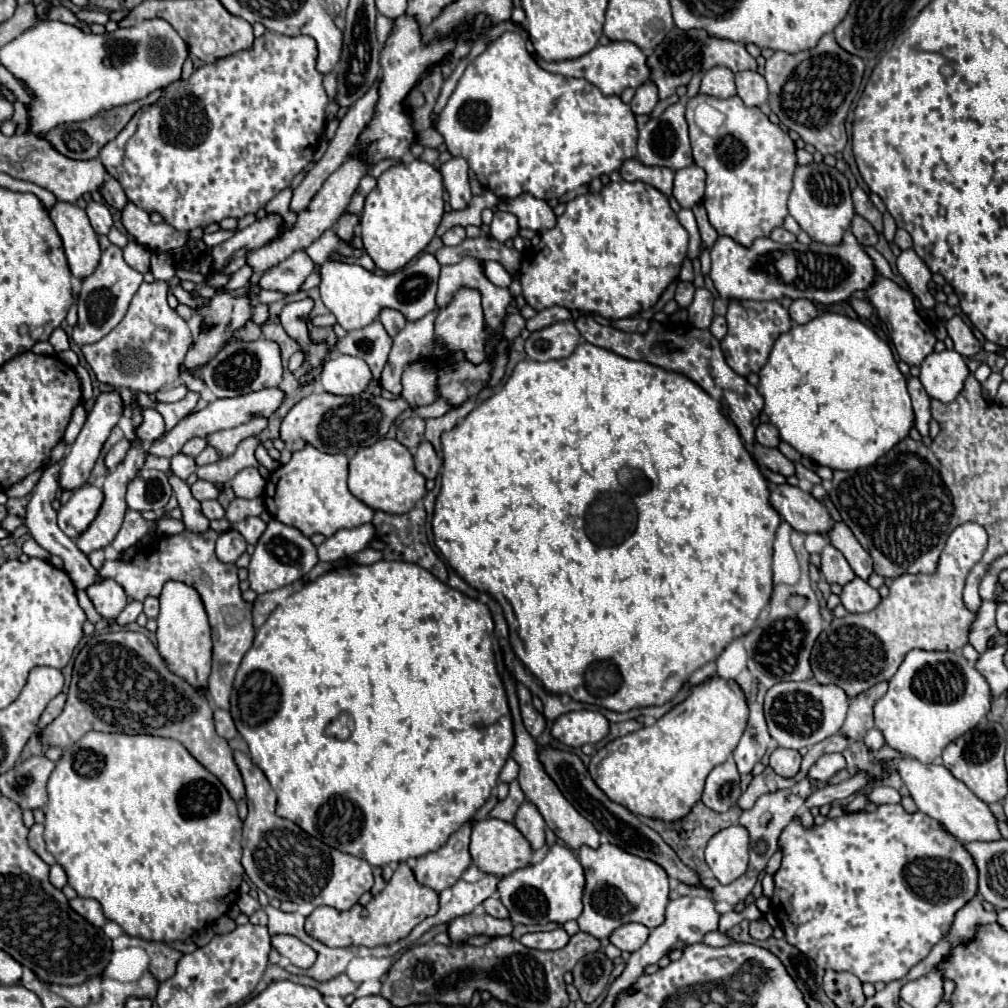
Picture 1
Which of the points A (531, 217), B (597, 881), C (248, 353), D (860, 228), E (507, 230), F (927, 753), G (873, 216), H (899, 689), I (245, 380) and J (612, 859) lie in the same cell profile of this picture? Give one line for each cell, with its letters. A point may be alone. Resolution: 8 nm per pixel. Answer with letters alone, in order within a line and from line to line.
A
B J
C I
D
E
F H
G

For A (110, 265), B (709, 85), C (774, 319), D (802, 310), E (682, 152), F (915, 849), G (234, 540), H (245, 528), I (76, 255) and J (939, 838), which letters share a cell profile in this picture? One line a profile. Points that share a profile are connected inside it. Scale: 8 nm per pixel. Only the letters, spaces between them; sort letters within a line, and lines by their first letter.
A
B
C
D
E
F J
G
H
I

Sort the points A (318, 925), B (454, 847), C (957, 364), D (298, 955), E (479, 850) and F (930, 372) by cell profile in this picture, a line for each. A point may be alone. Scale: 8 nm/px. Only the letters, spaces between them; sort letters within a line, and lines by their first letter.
A
B
C F
D
E

